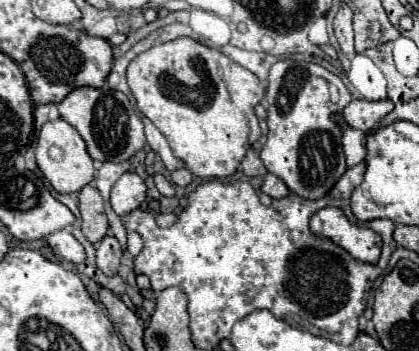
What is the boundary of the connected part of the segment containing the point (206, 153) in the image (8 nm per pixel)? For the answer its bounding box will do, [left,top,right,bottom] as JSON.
[127,37,265,179]

